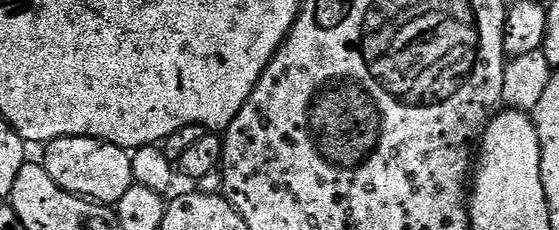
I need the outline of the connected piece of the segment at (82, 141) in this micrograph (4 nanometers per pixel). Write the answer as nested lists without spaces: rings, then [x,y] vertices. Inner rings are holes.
[[[91,135],[57,137],[52,143],[46,144],[42,151],[41,165],[47,170],[49,177],[53,177],[55,184],[62,191],[90,199],[92,203],[117,205],[135,183],[132,152],[109,141],[101,141]]]

